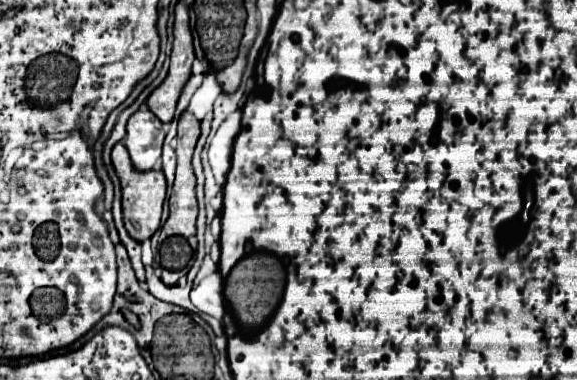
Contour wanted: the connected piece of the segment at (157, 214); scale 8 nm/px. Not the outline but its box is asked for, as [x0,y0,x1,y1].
[111,142,167,242]

